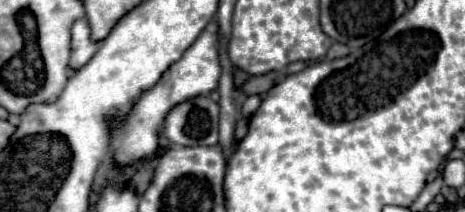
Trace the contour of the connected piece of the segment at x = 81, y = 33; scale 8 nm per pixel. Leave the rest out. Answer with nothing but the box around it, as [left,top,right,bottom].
[69,19,99,71]

